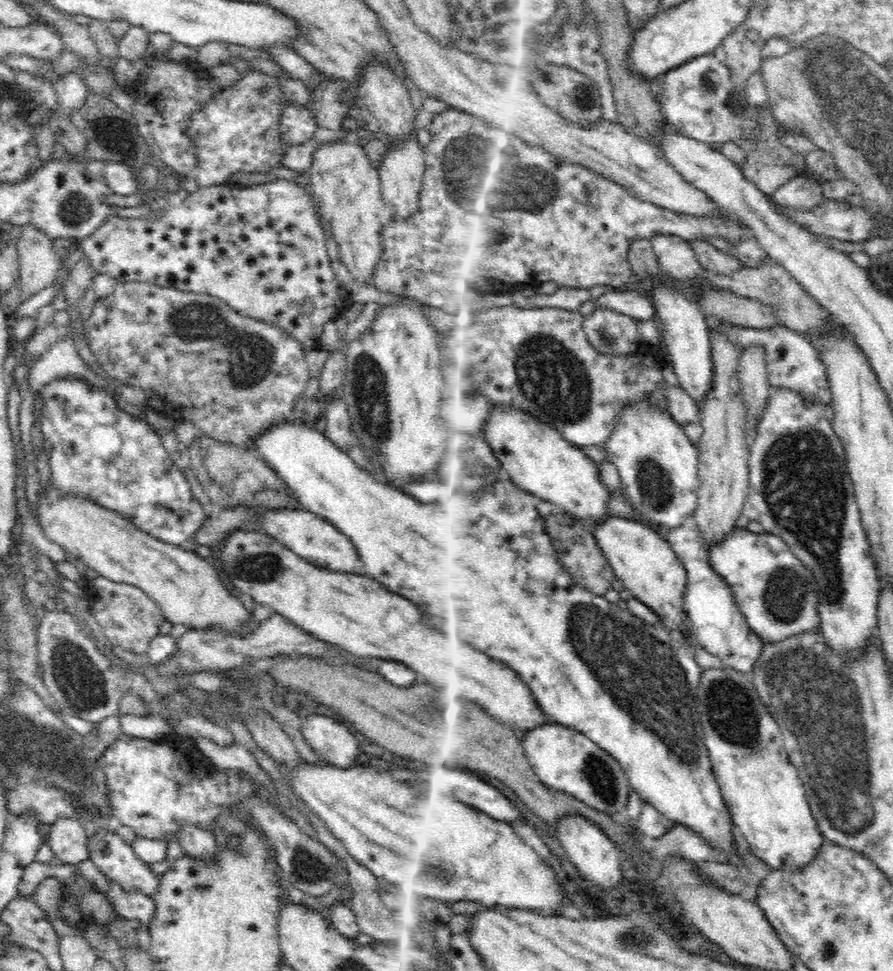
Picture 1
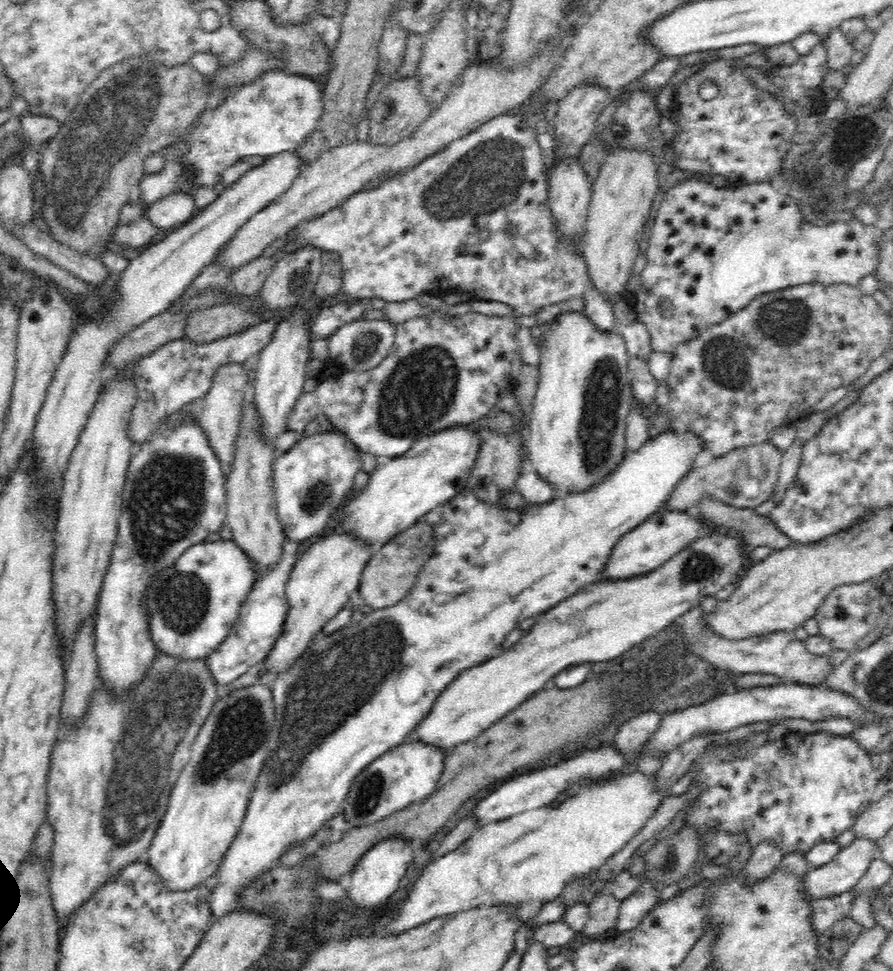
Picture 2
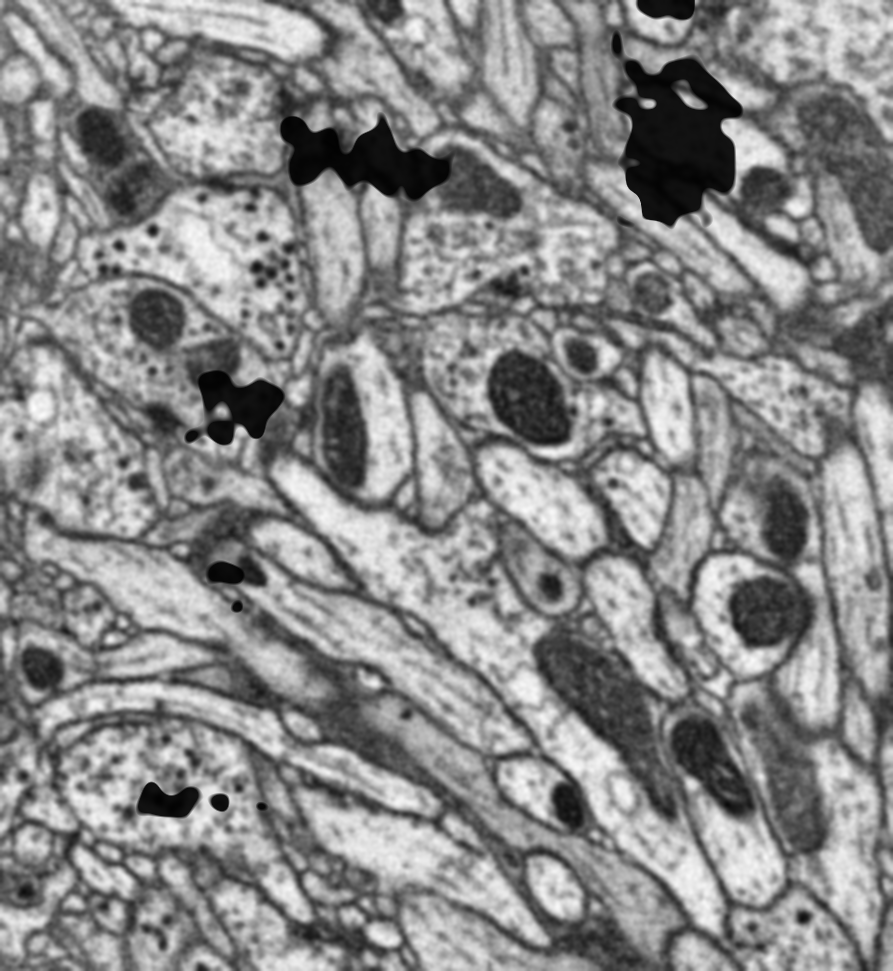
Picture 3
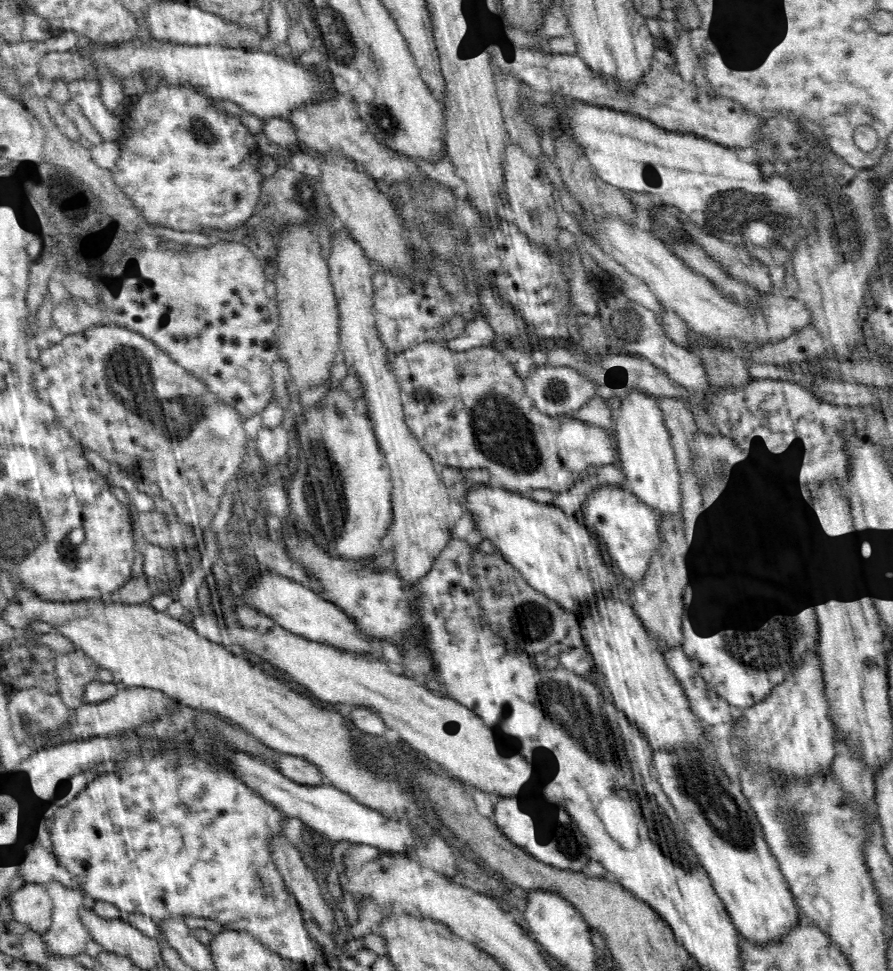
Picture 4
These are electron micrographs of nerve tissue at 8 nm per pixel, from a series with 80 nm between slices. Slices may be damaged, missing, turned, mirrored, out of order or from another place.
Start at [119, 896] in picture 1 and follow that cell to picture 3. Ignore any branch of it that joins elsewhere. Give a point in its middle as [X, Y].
[111, 913]

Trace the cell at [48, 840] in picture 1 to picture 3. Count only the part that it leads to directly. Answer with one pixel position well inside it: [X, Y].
[33, 841]

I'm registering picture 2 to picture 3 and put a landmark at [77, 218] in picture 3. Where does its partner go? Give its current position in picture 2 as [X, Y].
[871, 225]

